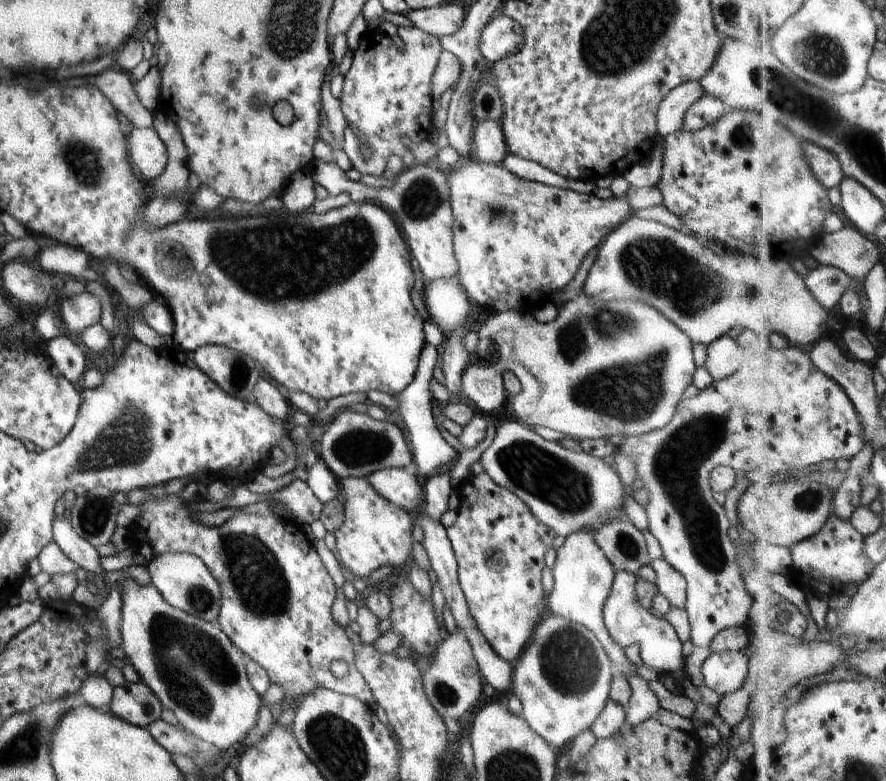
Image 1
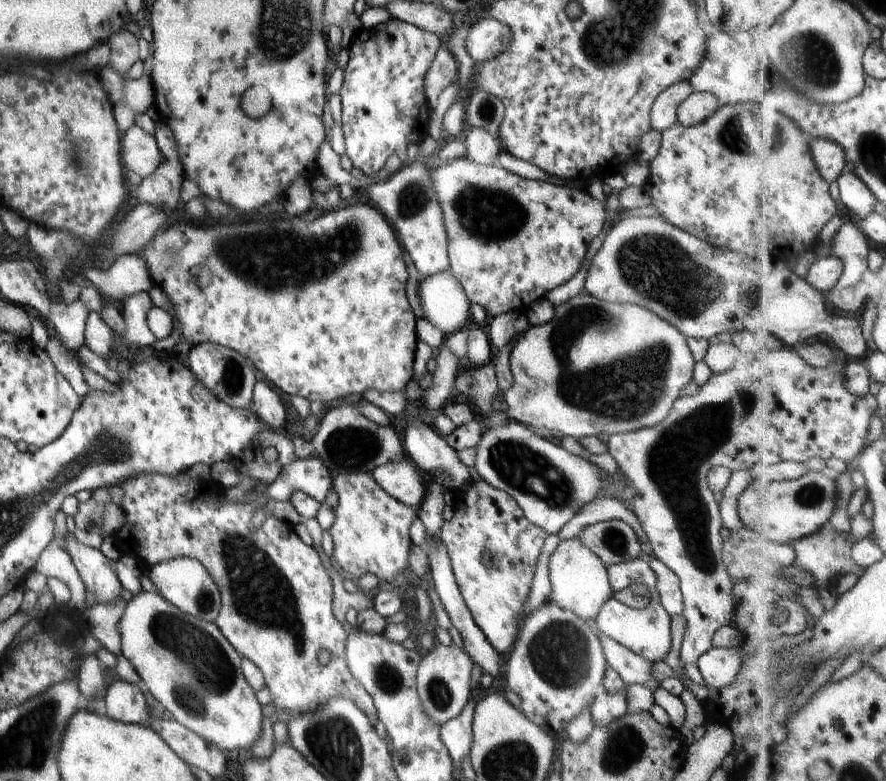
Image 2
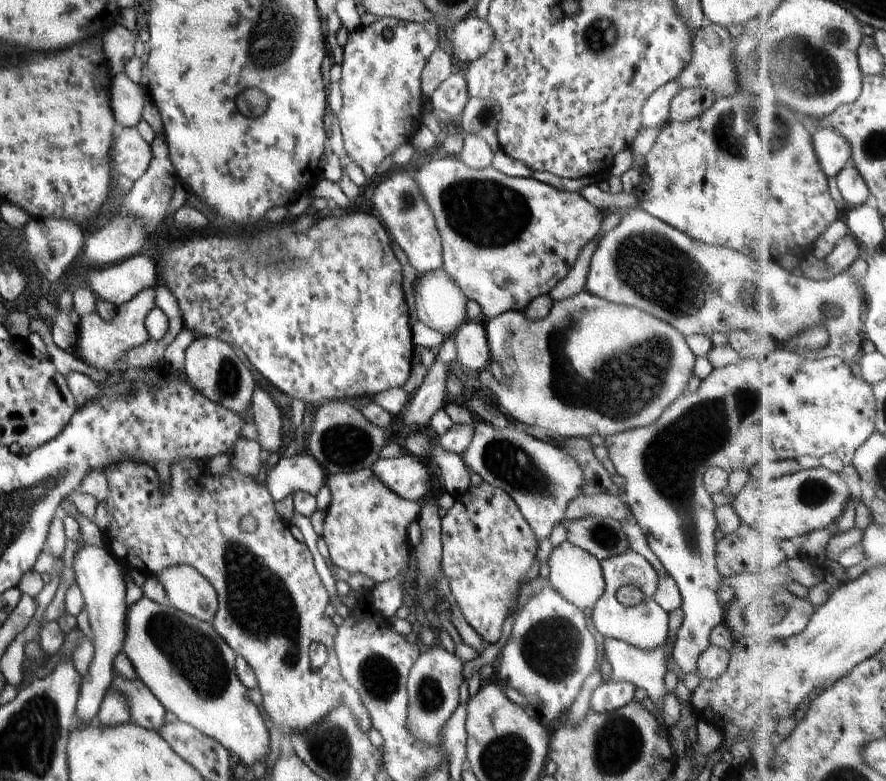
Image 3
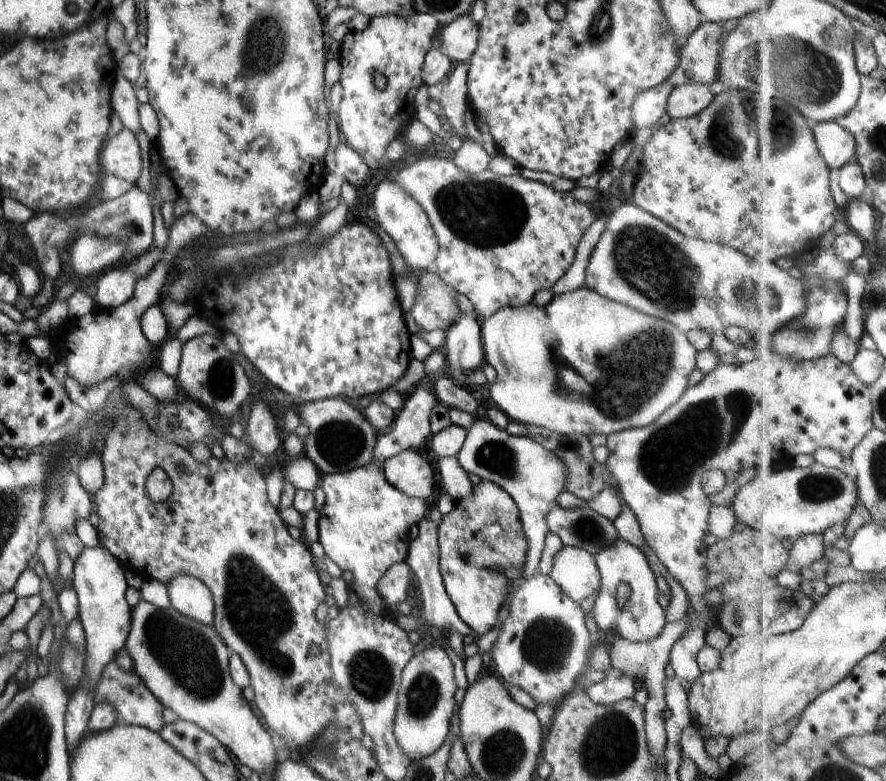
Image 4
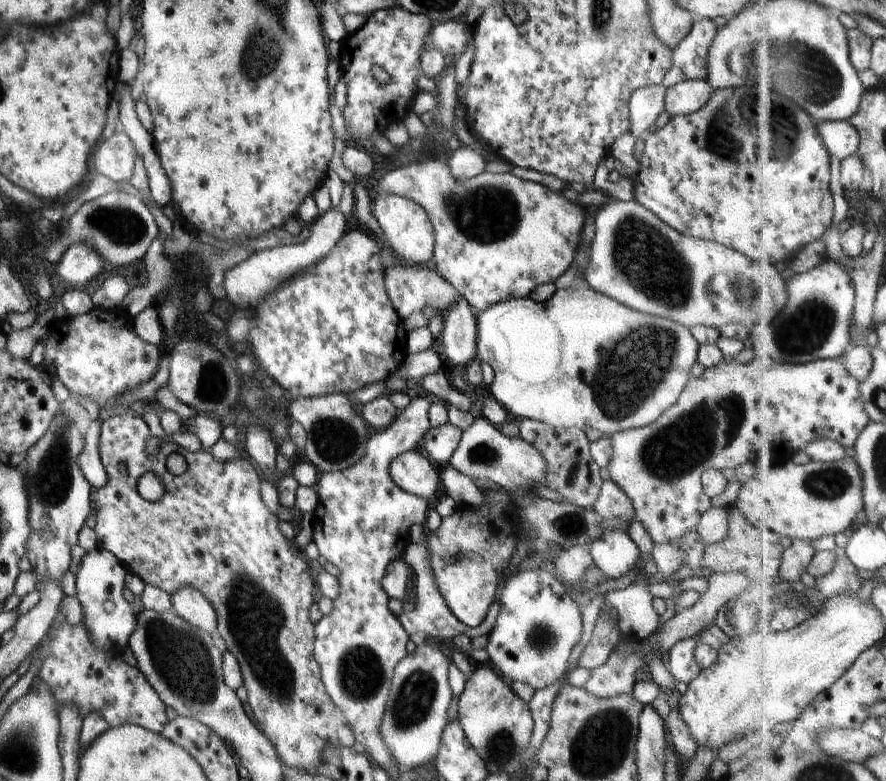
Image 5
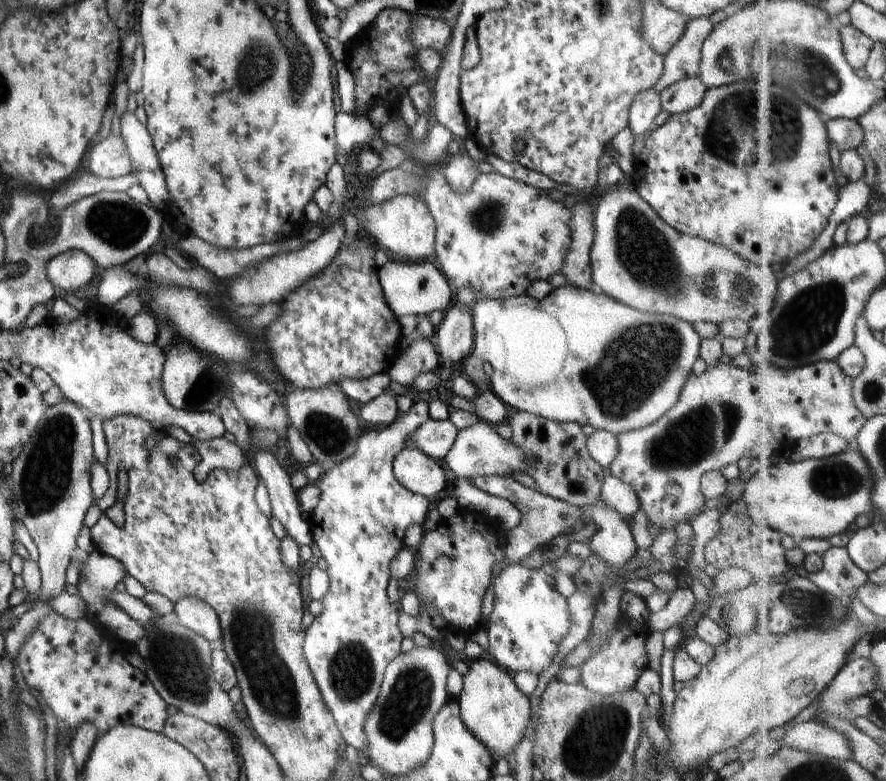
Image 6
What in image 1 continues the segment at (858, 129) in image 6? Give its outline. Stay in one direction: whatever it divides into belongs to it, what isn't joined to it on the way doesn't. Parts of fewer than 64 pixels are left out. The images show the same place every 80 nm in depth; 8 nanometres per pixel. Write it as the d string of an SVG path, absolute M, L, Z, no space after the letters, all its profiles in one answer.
M802 140L808 160L818 178L828 187L842 186L847 178L843 164L836 153L809 140Z

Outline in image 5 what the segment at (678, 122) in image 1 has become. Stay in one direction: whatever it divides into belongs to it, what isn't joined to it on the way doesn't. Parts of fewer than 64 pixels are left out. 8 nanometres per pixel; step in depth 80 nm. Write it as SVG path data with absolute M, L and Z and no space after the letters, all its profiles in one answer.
M652 85L636 89L629 100L631 133L638 139L646 136L656 126L656 118L665 111L665 94L668 88L664 85Z

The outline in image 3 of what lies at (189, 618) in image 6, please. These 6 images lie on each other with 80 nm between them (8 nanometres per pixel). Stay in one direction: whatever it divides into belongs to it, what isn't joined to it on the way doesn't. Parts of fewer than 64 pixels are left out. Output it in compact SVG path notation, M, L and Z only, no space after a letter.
M169 566L152 577L159 580L174 608L211 624L218 610L218 595L206 577L193 566Z

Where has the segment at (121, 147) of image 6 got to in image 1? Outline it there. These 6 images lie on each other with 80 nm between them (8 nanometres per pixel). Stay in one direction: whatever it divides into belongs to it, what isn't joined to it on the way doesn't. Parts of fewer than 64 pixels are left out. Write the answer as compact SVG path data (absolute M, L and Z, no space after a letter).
M153 126L132 130L127 137L127 149L146 182L158 178L165 171L168 153Z

